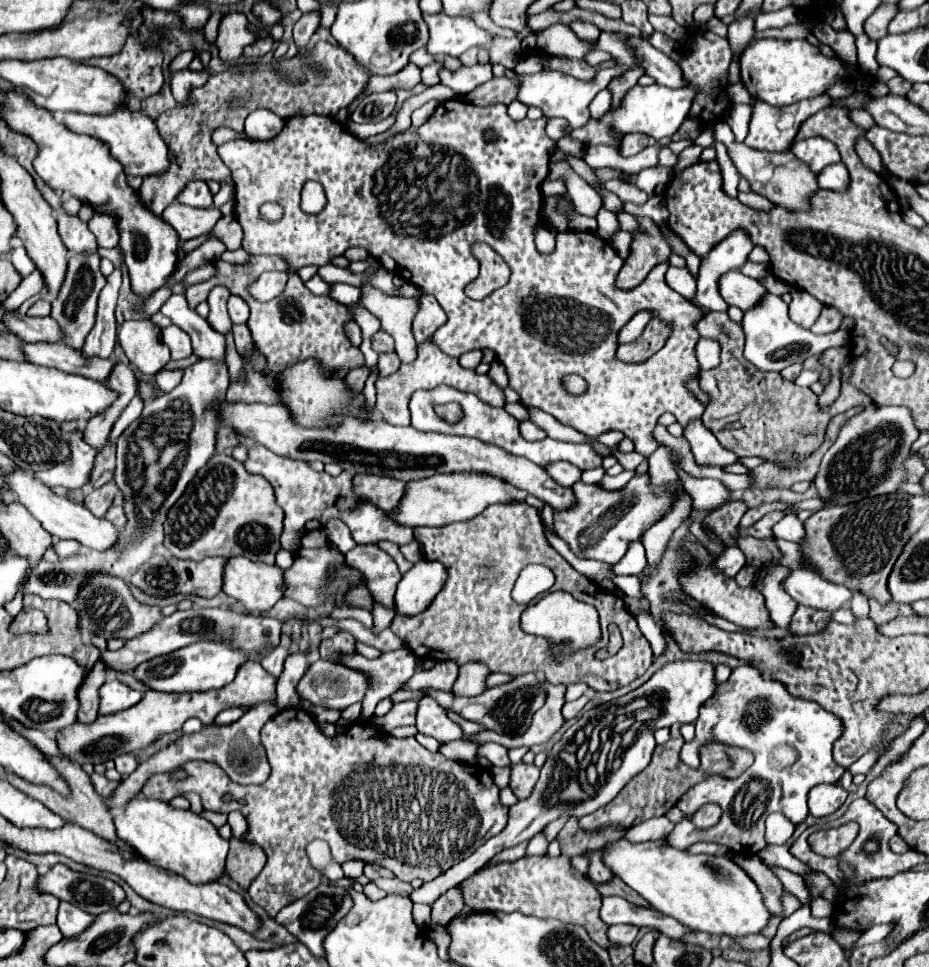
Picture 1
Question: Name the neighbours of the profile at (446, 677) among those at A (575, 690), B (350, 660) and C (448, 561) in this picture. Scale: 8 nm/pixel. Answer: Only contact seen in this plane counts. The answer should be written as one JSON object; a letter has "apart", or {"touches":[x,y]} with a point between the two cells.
{"A":"apart","B":{"touches":[410,678]},"C":{"touches":[448,659]}}

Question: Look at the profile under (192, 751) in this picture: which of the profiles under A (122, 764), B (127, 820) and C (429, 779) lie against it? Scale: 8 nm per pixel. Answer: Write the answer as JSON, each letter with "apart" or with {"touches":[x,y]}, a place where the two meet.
{"A":{"touches":[134,770]},"B":{"touches":[133,797]},"C":{"touches":[226,772]}}

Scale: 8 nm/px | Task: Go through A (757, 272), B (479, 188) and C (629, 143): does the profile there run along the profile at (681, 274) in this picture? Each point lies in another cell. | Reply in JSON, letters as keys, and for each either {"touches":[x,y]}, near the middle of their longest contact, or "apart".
{"A":"apart","B":{"touches":[672,288]},"C":"apart"}

